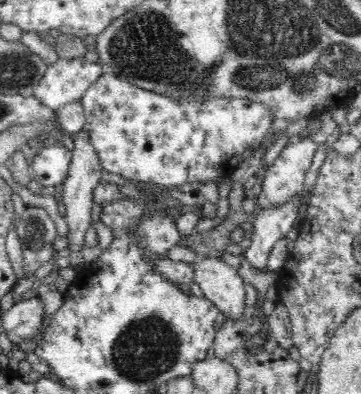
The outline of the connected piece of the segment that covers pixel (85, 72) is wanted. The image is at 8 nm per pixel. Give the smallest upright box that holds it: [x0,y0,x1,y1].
[34,56,104,111]

